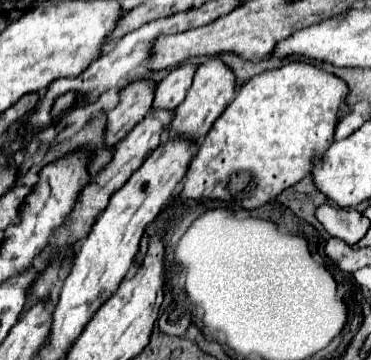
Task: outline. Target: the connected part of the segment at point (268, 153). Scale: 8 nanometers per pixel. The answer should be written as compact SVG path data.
M291 61L283 67L269 69L255 75L251 81L239 87L235 99L229 103L229 107L213 123L207 137L201 141L199 151L193 157L187 177L183 181L181 197L193 197L193 199L209 197L209 199L229 201L231 199L227 191L229 177L237 171L243 171L253 175L257 187L253 197L245 199L241 205L245 209L255 209L265 205L267 201L275 199L283 189L295 185L297 181L301 181L305 175L313 171L319 157L323 157L333 143L339 111L345 107L345 99L347 99L347 83L305 61Z

